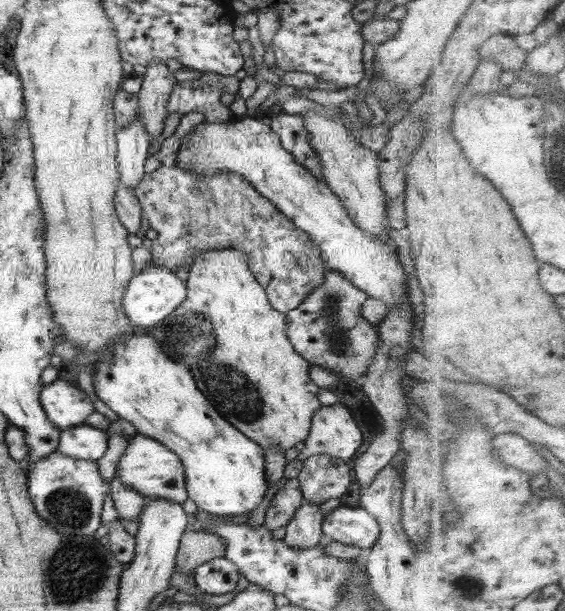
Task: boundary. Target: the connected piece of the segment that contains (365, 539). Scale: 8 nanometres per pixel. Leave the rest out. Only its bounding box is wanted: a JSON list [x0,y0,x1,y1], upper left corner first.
[322,504,380,550]

